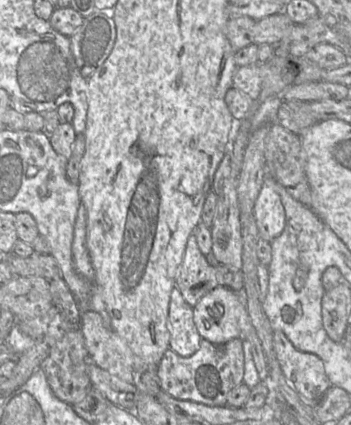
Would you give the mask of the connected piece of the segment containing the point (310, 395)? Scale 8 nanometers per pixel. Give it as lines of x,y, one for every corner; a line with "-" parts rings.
273,331
273,347
280,368
300,397
315,407
332,386
322,360
310,353
297,350
285,334

